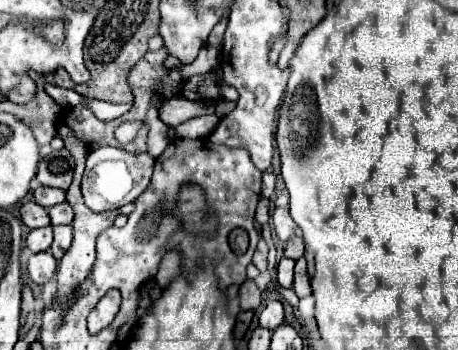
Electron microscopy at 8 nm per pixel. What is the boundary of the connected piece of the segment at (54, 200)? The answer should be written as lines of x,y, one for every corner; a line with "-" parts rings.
38,186
38,188
34,190
34,200
36,200
40,206
44,206
44,208
52,208
52,206
56,206
58,202
64,202
64,200
66,200
66,194
64,194
64,190
60,190
60,188

